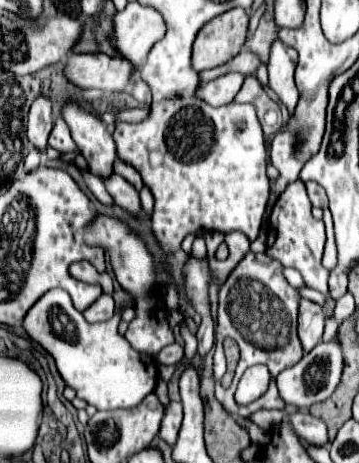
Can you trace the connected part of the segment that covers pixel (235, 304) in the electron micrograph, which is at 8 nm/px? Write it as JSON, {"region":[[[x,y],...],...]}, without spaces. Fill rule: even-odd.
{"region":[[[249,252],[239,266],[231,272],[227,282],[219,290],[219,306],[217,306],[217,326],[215,326],[215,364],[213,364],[213,378],[215,378],[215,398],[223,404],[225,410],[249,416],[261,408],[283,408],[283,400],[279,398],[275,378],[281,370],[293,366],[303,358],[303,348],[297,338],[297,308],[299,308],[299,292],[291,288],[283,274],[281,264],[273,262],[267,254],[253,254]],[[231,336],[239,344],[241,358],[235,370],[235,378],[229,390],[223,390],[221,378],[225,374],[225,356],[223,356],[223,338]],[[265,364],[271,372],[271,382],[267,392],[247,406],[239,406],[235,402],[235,390],[239,378],[249,366]]]}

